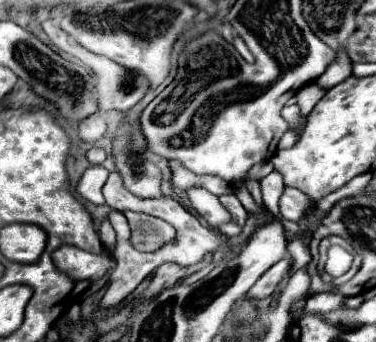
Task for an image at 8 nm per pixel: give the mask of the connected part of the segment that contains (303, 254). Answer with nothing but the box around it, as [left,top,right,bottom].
[288,235,312,271]

